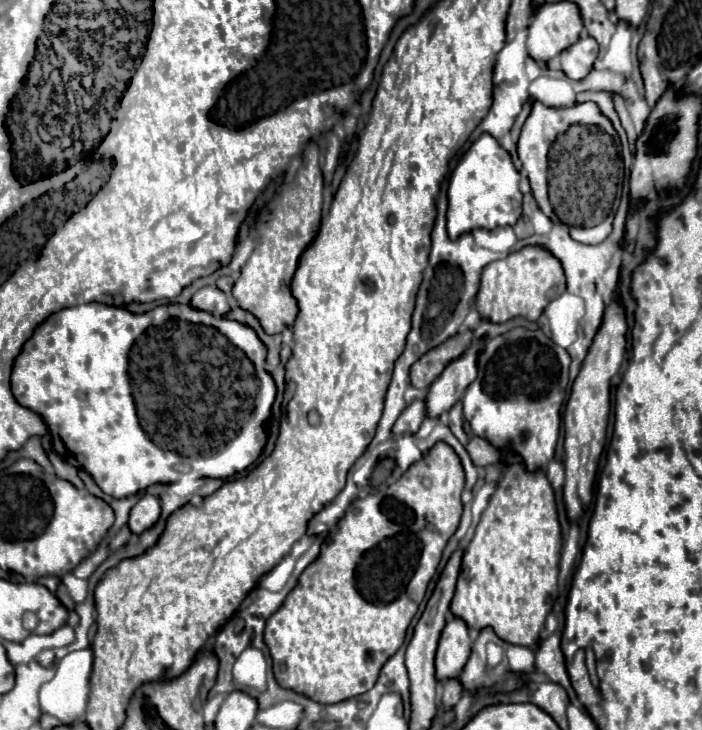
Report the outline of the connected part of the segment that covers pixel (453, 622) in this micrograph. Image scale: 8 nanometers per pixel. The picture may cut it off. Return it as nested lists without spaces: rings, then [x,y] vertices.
[[[450,616],[436,652],[436,678],[458,678],[470,656],[470,634],[464,620]]]

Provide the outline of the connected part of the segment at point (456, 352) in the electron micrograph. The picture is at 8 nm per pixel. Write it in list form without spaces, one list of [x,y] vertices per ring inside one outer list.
[[[462,330],[452,336],[452,340],[444,340],[444,344],[428,350],[416,364],[410,366],[412,386],[426,390],[442,374],[446,364],[458,358],[472,344],[472,338],[472,330]]]

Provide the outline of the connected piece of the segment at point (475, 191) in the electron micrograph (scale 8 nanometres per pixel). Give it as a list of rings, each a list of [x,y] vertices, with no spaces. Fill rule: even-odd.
[[[482,134],[460,158],[450,176],[448,186],[447,232],[451,240],[474,228],[490,228],[516,224],[522,214],[522,192],[518,188],[520,174],[510,154],[490,134]]]

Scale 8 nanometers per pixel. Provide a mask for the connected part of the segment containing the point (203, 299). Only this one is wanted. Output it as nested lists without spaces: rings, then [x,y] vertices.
[[[216,286],[200,288],[192,296],[192,306],[198,308],[198,310],[204,310],[204,312],[210,312],[214,316],[224,316],[230,310],[226,294],[220,288],[216,288]]]

